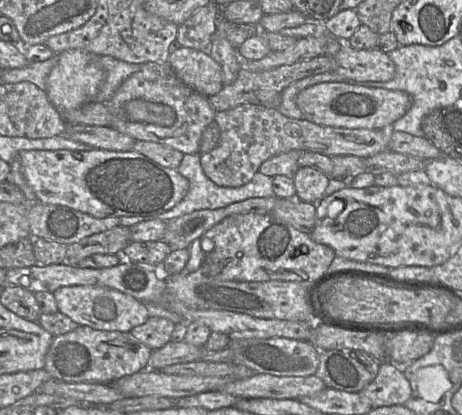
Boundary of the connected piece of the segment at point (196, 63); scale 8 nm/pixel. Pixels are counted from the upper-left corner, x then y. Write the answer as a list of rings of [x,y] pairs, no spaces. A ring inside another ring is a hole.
[[[181,46],[170,53],[168,64],[185,85],[206,97],[223,88],[221,66],[203,51]]]

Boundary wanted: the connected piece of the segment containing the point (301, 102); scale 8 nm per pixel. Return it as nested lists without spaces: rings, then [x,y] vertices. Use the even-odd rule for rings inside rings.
[[[324,82],[302,90],[296,104],[303,119],[322,126],[349,129],[382,129],[400,119],[411,107],[412,97],[405,91],[361,86],[352,82]]]

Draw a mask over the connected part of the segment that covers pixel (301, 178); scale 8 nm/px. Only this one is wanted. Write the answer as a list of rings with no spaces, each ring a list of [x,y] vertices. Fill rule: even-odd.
[[[299,167],[293,176],[296,197],[307,203],[317,204],[324,196],[330,177],[312,167]]]

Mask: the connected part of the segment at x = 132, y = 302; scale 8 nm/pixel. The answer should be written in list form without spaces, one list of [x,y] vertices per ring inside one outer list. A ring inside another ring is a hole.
[[[64,286],[53,292],[58,311],[80,326],[96,330],[130,332],[150,317],[145,303],[131,295],[102,286]]]

